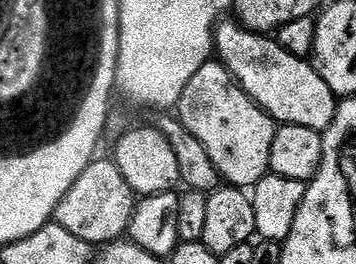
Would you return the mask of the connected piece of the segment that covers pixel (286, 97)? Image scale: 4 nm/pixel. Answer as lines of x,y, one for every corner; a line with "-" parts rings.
224,19
214,30
214,53
221,65
232,72
232,77
245,89
260,108
280,125
297,125
326,130
336,117
338,98
326,87
326,79
318,75
315,65
305,58
290,55
279,40
254,33
239,20

